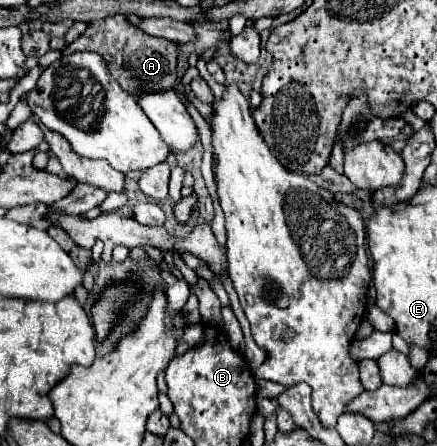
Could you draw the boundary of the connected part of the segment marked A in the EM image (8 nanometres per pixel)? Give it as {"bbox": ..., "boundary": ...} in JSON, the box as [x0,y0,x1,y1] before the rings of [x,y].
{"bbox":[62,16,178,98],"boundary":[[[110,16],[104,20],[90,22],[86,32],[78,40],[68,44],[62,54],[66,52],[66,56],[70,56],[86,50],[102,54],[108,62],[114,80],[120,82],[128,94],[138,98],[140,94],[174,90],[174,84],[178,80],[178,48],[178,42],[144,34],[138,26],[130,24],[126,16]]]}

